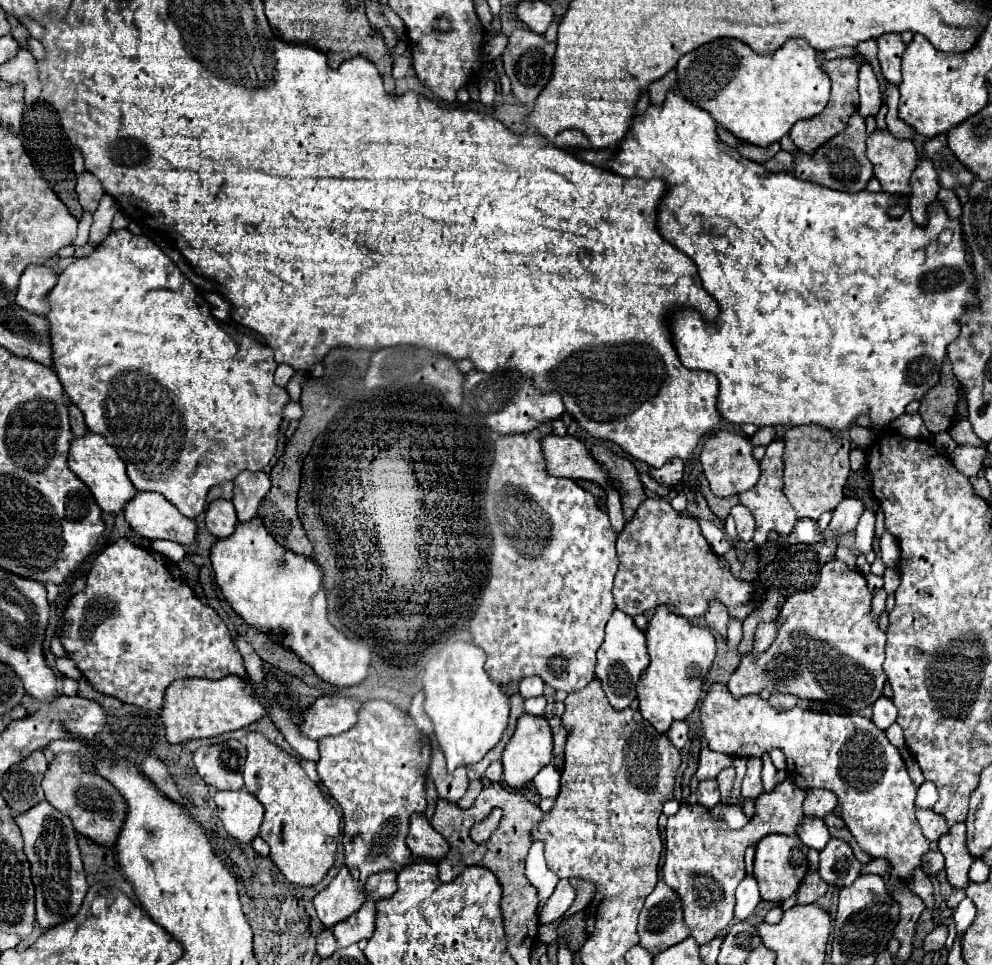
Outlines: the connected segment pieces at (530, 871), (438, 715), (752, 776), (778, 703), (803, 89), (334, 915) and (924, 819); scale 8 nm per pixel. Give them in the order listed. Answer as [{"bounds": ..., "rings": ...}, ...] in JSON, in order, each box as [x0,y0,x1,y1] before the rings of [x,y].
[{"bounds":[526,842,558,918],"rings":[[[532,842],[530,846],[528,858],[526,858],[526,878],[538,890],[538,918],[540,918],[544,904],[548,902],[548,896],[552,896],[558,884],[558,876],[546,866],[542,842]]]},{"bounds":[424,642,510,770],"rings":[[[472,642],[446,644],[426,666],[424,674],[426,714],[434,722],[434,732],[440,750],[446,756],[448,770],[458,766],[472,766],[480,762],[488,750],[492,750],[510,718],[510,700],[502,686],[492,682],[484,670],[484,650]]]},{"bounds":[742,758,764,798],"rings":[[[748,758],[748,770],[746,770],[746,776],[742,782],[742,796],[744,798],[758,798],[764,792],[760,772],[762,772],[762,760]]]},{"bounds":[770,692,798,708],"rings":[[[772,692],[772,694],[770,694],[770,702],[772,702],[776,708],[790,708],[790,706],[794,706],[794,704],[798,702],[798,698],[792,696],[792,694],[780,696],[780,692]]]},{"bounds":[676,38,830,146],"rings":[[[718,38],[684,54],[680,58],[680,68],[676,64],[676,70],[678,90],[688,102],[710,112],[718,124],[754,146],[768,146],[786,136],[796,122],[818,116],[830,96],[830,76],[818,62],[818,50],[800,38],[786,40],[786,44],[772,54],[756,54],[748,44],[736,38]]]},{"bounds":[314,866,368,928],"rings":[[[342,866],[330,886],[314,898],[314,908],[324,928],[332,928],[336,922],[352,916],[364,900],[368,900],[366,886],[356,886],[348,868]]]},{"bounds":[916,808,950,840],"rings":[[[916,808],[916,820],[920,822],[922,830],[924,830],[924,836],[928,840],[938,840],[942,834],[946,834],[950,828],[946,824],[946,820],[932,812],[932,810],[924,810],[924,808]]]}]

